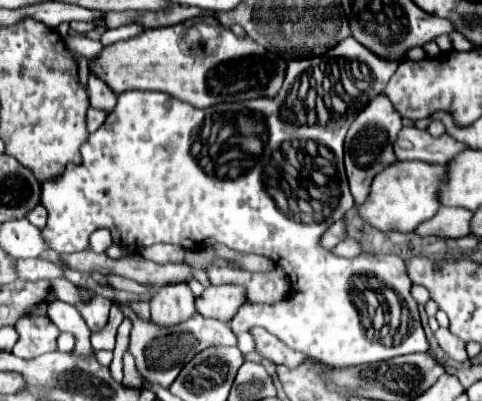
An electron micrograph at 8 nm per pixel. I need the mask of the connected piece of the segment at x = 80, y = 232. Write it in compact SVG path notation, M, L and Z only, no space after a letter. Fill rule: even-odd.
M353 37L341 41L337 47L329 49L325 55L319 55L319 57L295 57L289 61L287 65L287 75L285 75L285 83L283 83L283 89L281 93L275 97L275 99L253 99L253 101L247 101L245 107L249 107L249 115L257 115L257 119L263 119L263 133L255 139L257 141L257 149L247 149L247 151L241 151L241 149L227 149L223 147L223 141L211 141L209 143L209 137L211 135L203 135L203 125L207 123L209 115L221 115L221 111L233 111L233 107L221 107L221 105L215 105L215 107L207 107L207 109L197 109L197 107L191 107L189 103L185 101L179 101L167 93L159 93L159 91L123 91L119 97L117 97L117 105L113 109L113 113L109 113L107 121L103 123L101 129L97 129L95 133L89 135L87 143L83 145L81 149L81 155L83 155L83 163L81 165L73 165L69 163L67 169L63 171L63 175L57 175L49 181L43 183L43 195L41 195L41 205L47 209L49 213L49 221L47 221L47 227L43 229L43 237L45 241L49 243L51 249L59 251L59 253L75 253L85 250L89 247L89 237L95 229L101 229L101 227L107 227L113 235L113 243L117 249L107 249L107 255L111 259L119 259L123 255L127 255L127 251L135 253L139 251L141 247L149 247L149 245L155 245L155 243L173 243L173 245L181 245L183 249L197 249L197 247L209 247L209 245L215 245L215 243L223 243L239 253L253 253L253 255L263 255L267 259L271 259L277 267L281 267L283 271L287 271L291 282L291 291L293 295L289 295L287 301L281 301L277 305L269 305L267 311L253 311L253 303L245 303L237 315L231 319L231 329L233 333L237 335L237 347L241 349L241 353L245 353L245 335L251 327L263 327L267 331L271 331L273 335L277 335L285 345L289 345L291 349L295 351L301 351L309 357L315 357L319 359L321 363L333 367L333 369L347 369L347 367L355 367L355 365L365 365L365 363L377 363L377 361L385 361L385 359L391 359L391 357L397 357L397 355L409 355L409 353L423 353L423 351L429 351L429 343L425 339L425 333L423 333L423 327L421 327L421 321L419 321L419 311L417 311L417 303L413 301L409 289L411 289L411 281L405 273L405 261L399 257L399 255L393 255L393 253L363 253L361 259L345 259L345 257L333 257L333 253L329 249L323 249L319 239L321 235L327 231L329 225L333 225L335 221L339 221L351 207L353 207L353 197L351 197L351 191L349 191L349 185L347 185L347 177L345 177L345 169L343 169L343 143L345 143L345 135L347 135L347 129L351 125L351 121L355 119L355 113L359 109L359 103L363 107L363 103L367 105L367 101L371 101L373 97L381 95L383 89L385 89L385 83L389 83L391 75L397 71L399 63L405 61L405 59L423 59L425 57L425 51L421 47L413 47L409 51L405 51L405 55L397 61L393 59L385 59L385 57L379 57L375 55L373 51L369 51L367 47L363 47L359 41L355 41ZM303 83L353 83L357 85L359 89L359 97L355 101L355 105L349 105L347 113L341 117L341 119L331 119L327 125L297 125L295 123L295 117L289 117L289 107L291 107L291 93L293 89L299 89ZM359 275L373 275L377 279L381 279L381 283L389 283L389 287L393 287L393 291L397 291L397 297L401 299L401 303L405 303L405 309L413 315L413 331L409 331L409 341L401 341L399 345L393 345L393 347L385 347L383 343L373 343L367 335L365 335L365 327L361 327L361 319L359 319L359 311L357 307L353 307L353 297L351 297L351 281Z

